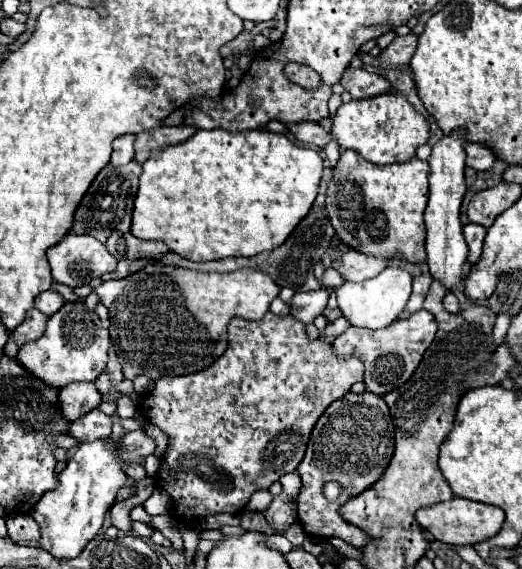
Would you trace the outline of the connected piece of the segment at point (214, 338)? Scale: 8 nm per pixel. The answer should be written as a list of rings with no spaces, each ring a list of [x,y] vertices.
[[[148,265],[144,267],[142,271],[134,273],[132,277],[126,277],[126,279],[118,279],[118,281],[106,281],[102,283],[96,293],[100,295],[100,303],[108,309],[110,313],[110,339],[112,339],[112,345],[116,349],[116,355],[118,355],[118,361],[122,363],[122,373],[124,373],[124,379],[134,379],[138,375],[146,375],[150,379],[160,379],[160,377],[166,377],[166,375],[188,375],[188,373],[196,373],[196,371],[202,371],[206,367],[210,367],[224,351],[226,351],[226,325],[230,323],[232,317],[242,317],[242,319],[250,319],[250,321],[258,321],[264,317],[264,313],[270,309],[270,303],[274,297],[278,297],[280,293],[280,287],[266,275],[266,273],[258,273],[256,269],[238,269],[238,271],[232,271],[232,273],[200,273],[200,271],[192,271],[192,269],[178,269],[178,267],[164,267],[164,265]]]

